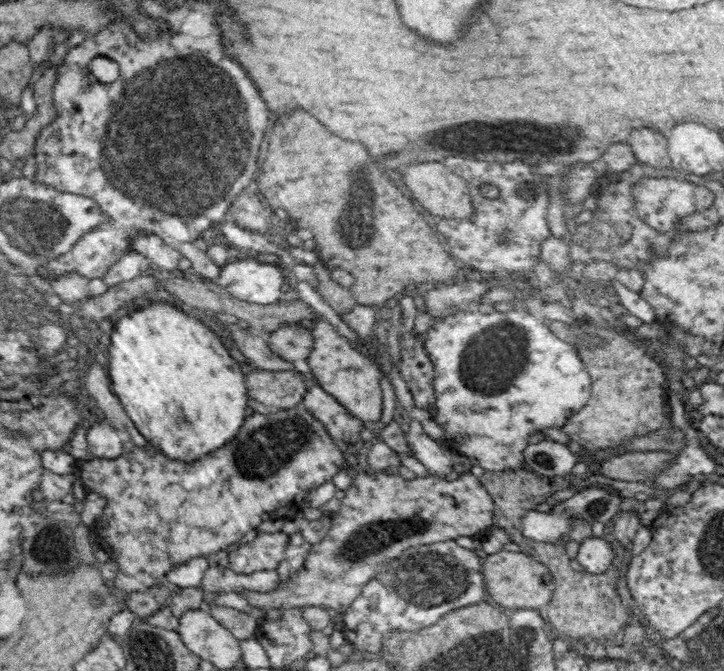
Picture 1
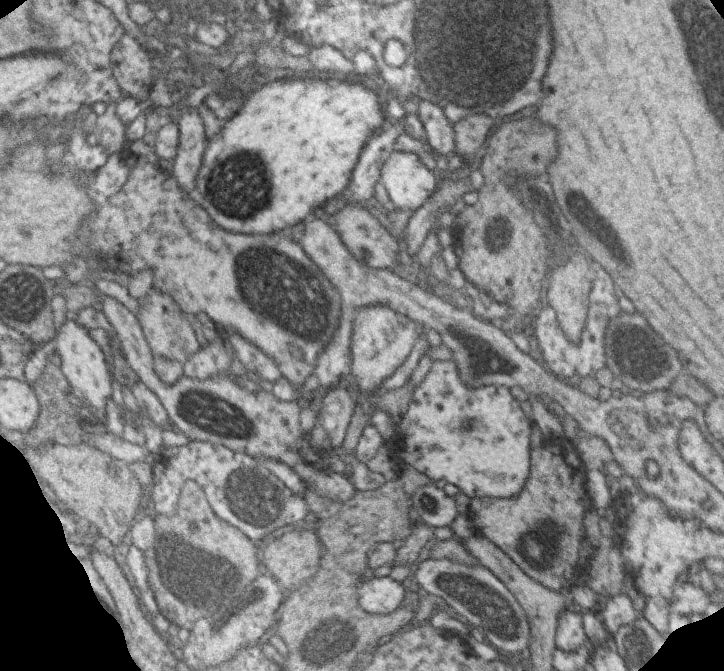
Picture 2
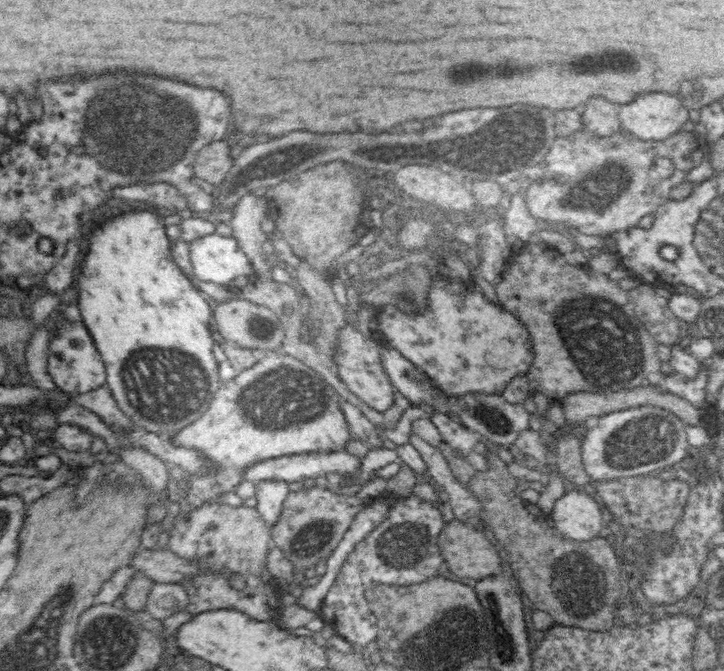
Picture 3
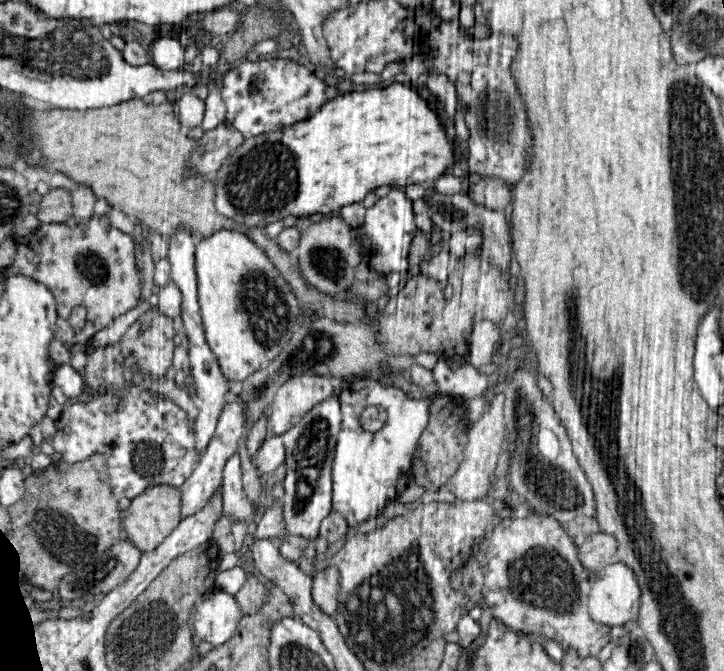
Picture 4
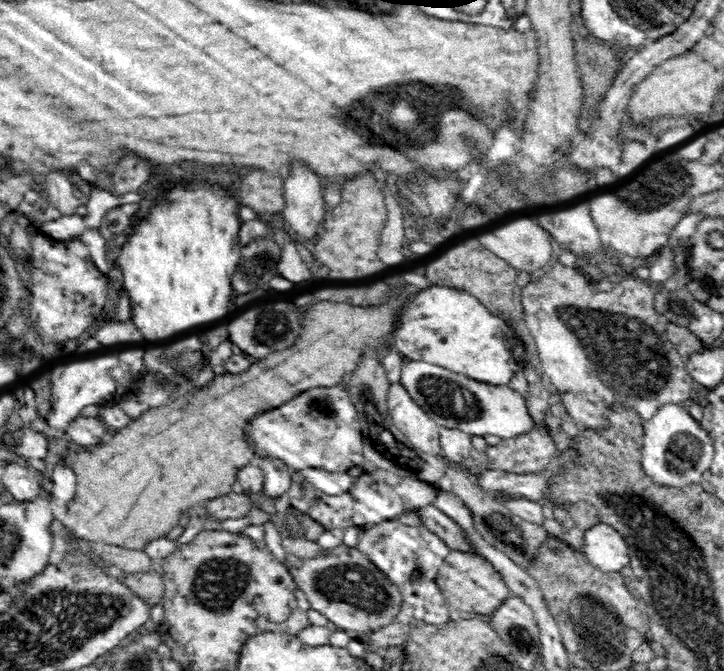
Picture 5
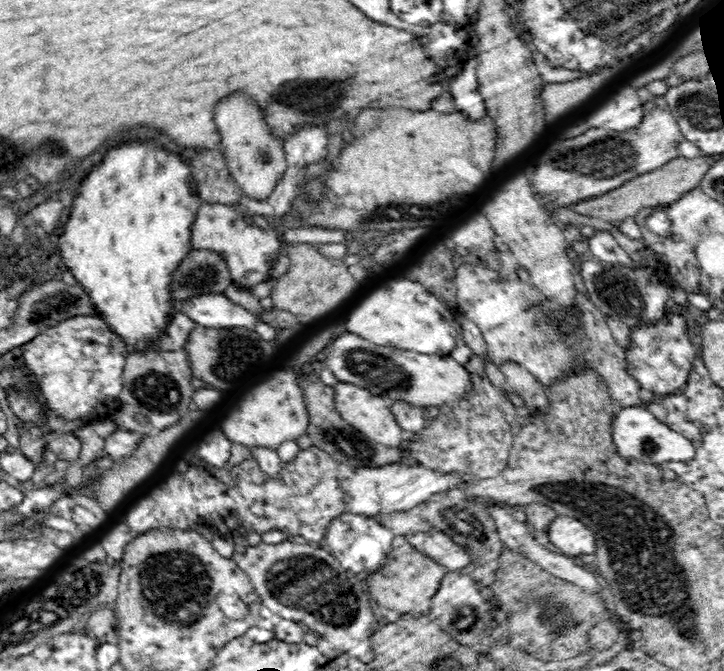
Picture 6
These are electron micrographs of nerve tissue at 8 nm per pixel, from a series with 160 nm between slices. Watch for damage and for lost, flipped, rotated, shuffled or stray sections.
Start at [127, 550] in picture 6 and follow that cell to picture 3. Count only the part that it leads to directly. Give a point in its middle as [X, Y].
[227, 542]

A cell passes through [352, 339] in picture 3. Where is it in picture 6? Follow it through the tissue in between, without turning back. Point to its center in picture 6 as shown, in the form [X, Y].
[371, 416]

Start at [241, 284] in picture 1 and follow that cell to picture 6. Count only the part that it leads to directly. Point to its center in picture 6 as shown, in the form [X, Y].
[211, 311]

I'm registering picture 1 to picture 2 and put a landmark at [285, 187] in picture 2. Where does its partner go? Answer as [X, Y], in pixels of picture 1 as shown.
[209, 382]

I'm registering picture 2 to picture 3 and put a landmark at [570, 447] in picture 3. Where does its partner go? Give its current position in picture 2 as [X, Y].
[444, 554]

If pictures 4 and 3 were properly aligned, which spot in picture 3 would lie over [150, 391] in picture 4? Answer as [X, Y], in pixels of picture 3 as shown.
[339, 530]

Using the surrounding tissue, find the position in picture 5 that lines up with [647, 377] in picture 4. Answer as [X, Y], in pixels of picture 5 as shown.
[474, 69]

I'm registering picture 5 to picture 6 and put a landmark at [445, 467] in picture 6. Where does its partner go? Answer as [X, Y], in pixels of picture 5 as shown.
[489, 483]

